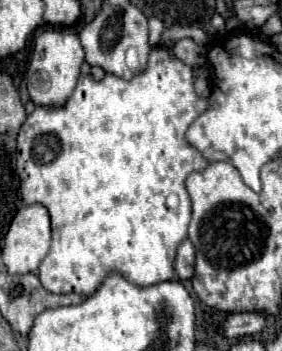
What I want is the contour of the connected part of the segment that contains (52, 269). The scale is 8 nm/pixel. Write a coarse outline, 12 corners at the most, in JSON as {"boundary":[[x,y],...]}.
{"boundary":[[155,46],[17,140],[55,294],[175,276],[209,100]]}

